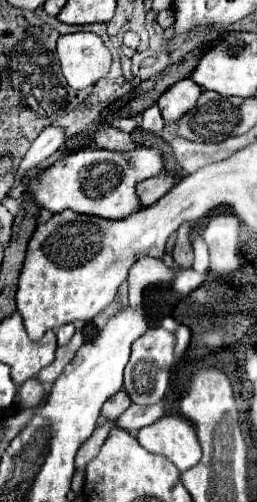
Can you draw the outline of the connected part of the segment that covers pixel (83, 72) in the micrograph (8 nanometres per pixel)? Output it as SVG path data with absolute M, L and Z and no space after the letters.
M91 32L59 36L57 58L67 84L75 90L87 88L105 78L111 68L109 48L97 34Z

